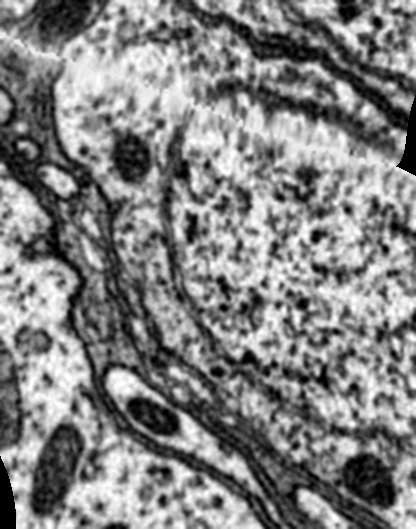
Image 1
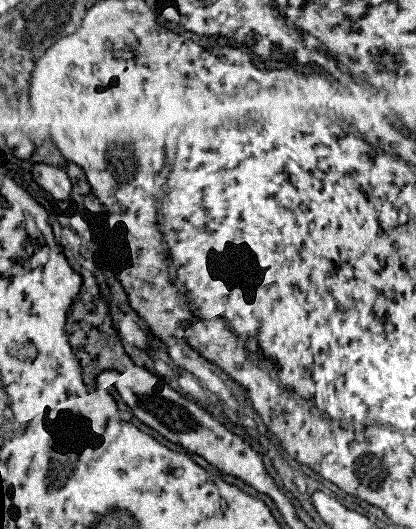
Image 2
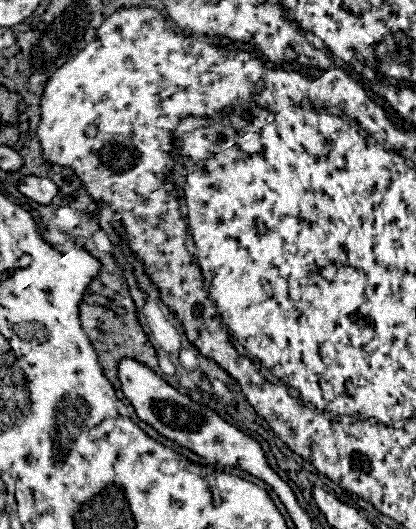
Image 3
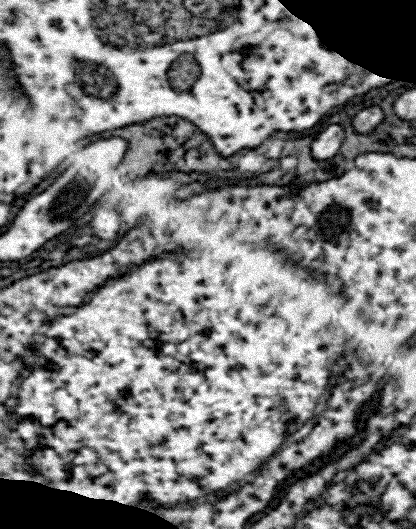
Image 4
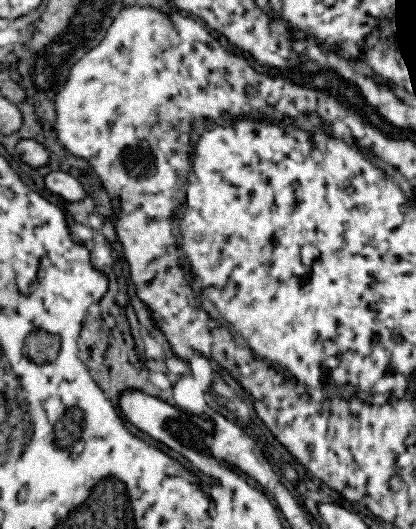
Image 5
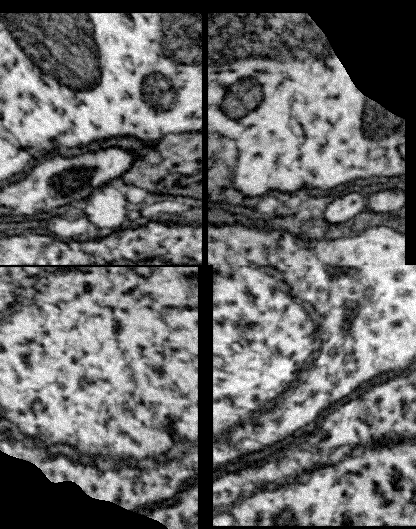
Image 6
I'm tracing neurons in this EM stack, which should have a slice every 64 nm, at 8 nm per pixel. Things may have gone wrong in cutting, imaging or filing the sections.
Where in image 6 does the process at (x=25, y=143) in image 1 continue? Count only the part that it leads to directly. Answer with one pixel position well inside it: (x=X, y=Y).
(x=386, y=201)

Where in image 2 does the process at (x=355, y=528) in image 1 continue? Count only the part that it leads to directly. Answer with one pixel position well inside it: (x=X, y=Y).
(x=351, y=525)

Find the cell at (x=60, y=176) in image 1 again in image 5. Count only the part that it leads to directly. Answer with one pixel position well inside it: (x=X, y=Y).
(x=62, y=183)

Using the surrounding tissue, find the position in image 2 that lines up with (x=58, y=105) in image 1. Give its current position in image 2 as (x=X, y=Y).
(x=32, y=107)

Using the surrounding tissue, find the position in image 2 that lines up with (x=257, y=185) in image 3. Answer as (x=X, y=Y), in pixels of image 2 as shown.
(x=244, y=190)

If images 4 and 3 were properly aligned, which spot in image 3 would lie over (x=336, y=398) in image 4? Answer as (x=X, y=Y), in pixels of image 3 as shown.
(x=309, y=99)

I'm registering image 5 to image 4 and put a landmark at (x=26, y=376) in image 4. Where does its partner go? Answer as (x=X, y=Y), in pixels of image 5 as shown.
(x=367, y=403)

